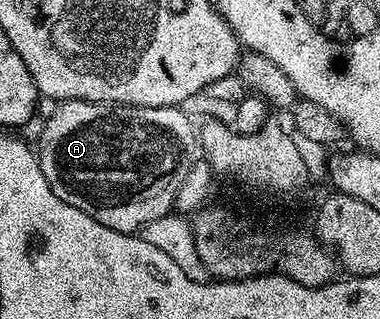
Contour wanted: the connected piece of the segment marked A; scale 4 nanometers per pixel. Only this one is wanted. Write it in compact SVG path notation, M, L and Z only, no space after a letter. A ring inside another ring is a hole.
M63 100L59 106L47 118L47 123L43 126L43 131L39 134L39 146L37 153L39 156L39 167L49 180L49 188L65 204L73 204L73 208L81 208L85 216L93 216L97 224L105 224L105 228L113 228L117 232L133 234L142 231L149 220L161 220L161 216L172 213L177 196L177 188L181 188L181 180L185 180L185 172L189 172L193 161L193 155L197 150L197 130L191 127L191 122L187 119L186 109L177 106L121 106L118 104L108 104L105 102L86 102L85 100Z

